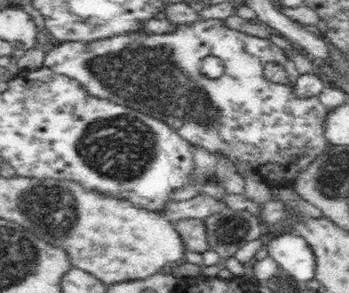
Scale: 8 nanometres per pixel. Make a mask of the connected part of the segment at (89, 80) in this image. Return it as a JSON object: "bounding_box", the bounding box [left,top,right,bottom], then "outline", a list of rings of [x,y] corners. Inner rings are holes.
{"bounding_box":[45,19,333,187],"outline":[[[201,19],[195,23],[183,23],[177,25],[171,33],[119,33],[115,37],[105,37],[99,41],[83,43],[83,41],[69,41],[61,43],[59,47],[51,49],[45,55],[45,69],[53,69],[59,75],[69,77],[75,81],[83,91],[87,91],[91,97],[97,99],[113,99],[119,105],[125,105],[129,109],[135,109],[143,115],[149,115],[161,123],[165,123],[169,129],[173,129],[187,145],[195,149],[203,149],[211,157],[219,157],[221,153],[229,157],[237,169],[237,173],[245,171],[245,165],[249,165],[259,177],[263,177],[271,187],[277,185],[295,185],[297,177],[307,171],[309,165],[313,165],[327,149],[333,147],[331,141],[327,141],[325,125],[329,117],[329,109],[321,105],[317,97],[301,97],[295,93],[297,79],[301,77],[293,65],[291,59],[283,53],[281,47],[271,43],[269,39],[251,37],[247,33],[229,29],[223,19]],[[205,57],[219,57],[225,63],[225,73],[221,77],[207,77],[201,73],[201,61]],[[267,63],[281,65],[291,85],[279,85],[273,81],[267,81],[263,77],[263,67]]]}

